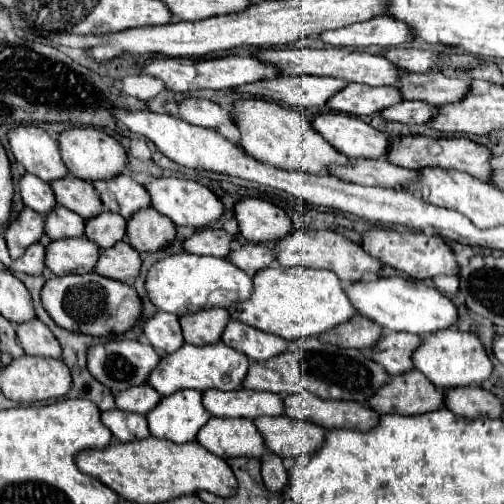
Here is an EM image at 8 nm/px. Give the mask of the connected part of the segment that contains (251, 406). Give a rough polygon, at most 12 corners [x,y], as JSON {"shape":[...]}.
{"shape":[[206,390],[202,404],[220,418],[280,416],[278,394]]}

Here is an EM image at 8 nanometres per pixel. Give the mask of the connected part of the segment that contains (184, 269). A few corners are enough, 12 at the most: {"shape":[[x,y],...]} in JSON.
{"shape":[[166,256],[146,274],[158,310],[184,316],[250,298],[226,258]]}

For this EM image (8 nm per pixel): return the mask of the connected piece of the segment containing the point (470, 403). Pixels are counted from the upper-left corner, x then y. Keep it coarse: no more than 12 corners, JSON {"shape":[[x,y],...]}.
{"shape":[[480,386],[444,390],[454,414],[500,418],[502,402]]}

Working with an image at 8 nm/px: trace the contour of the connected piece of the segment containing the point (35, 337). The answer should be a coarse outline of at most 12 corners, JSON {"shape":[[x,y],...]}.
{"shape":[[38,318],[16,324],[26,354],[60,358],[54,334]]}

